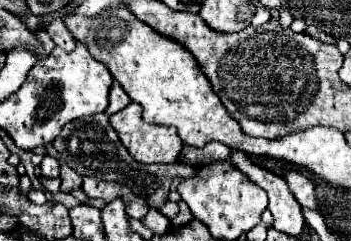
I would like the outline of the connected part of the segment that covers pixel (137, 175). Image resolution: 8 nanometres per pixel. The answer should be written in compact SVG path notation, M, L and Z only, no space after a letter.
M96 113L96 115L90 115L90 117L82 117L78 121L66 123L62 127L62 133L54 139L52 145L60 153L62 161L70 169L80 173L82 177L88 175L88 177L98 177L102 181L122 183L128 189L132 189L132 193L142 197L148 205L158 207L158 209L168 201L170 185L176 177L194 175L194 167L186 165L186 163L144 165L144 163L138 163L136 159L132 159L130 153L126 151L126 147L120 143L114 127L110 125L110 115L108 113Z

